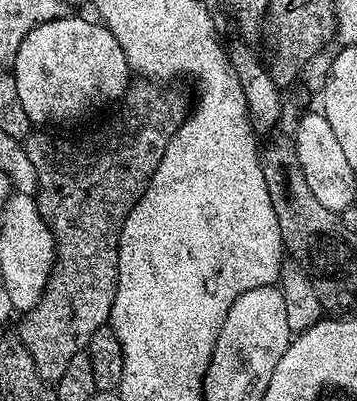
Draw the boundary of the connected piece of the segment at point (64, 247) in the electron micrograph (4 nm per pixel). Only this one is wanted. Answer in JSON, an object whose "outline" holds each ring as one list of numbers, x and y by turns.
{"outline":[[155,80,133,81,129,85,128,91,124,93,124,97,120,99,118,105,113,109,117,110,113,112,112,119,105,126,98,127,93,134,86,135,85,138,51,138,48,132,32,132,29,133,27,138,23,139,26,156,30,156,30,164,34,164,34,172,38,172,38,190,34,197,40,209,42,220,50,228,50,232,56,241,56,264,52,268,52,275,48,278,44,295,33,310,27,311,21,317,24,319,20,322,20,330,18,329,18,336,22,340,22,344,26,344,30,356,34,356,34,368,38,368,38,376,42,376,44,382,55,384,58,380,62,380,62,372,66,372,66,367,70,365,70,359,87,347,90,336,94,336,94,332,98,332,98,328,109,325,117,288,117,258,121,229,124,226,126,216,130,216,134,204,138,204,138,200,146,192,154,172,158,172,158,164,162,164,162,156,166,152,174,132,178,132,178,128,190,113,190,102,188,106,188,98,182,91,172,90,167,94,164,90,167,89]]}

